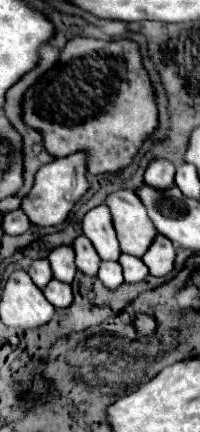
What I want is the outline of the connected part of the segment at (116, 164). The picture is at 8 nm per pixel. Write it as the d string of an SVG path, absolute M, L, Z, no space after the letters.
M68 40L58 62L26 90L22 98L22 120L26 126L42 134L44 148L50 156L66 158L74 152L84 152L88 174L118 172L126 168L138 152L142 140L146 140L156 130L156 102L150 78L140 62L138 44L132 40Z

